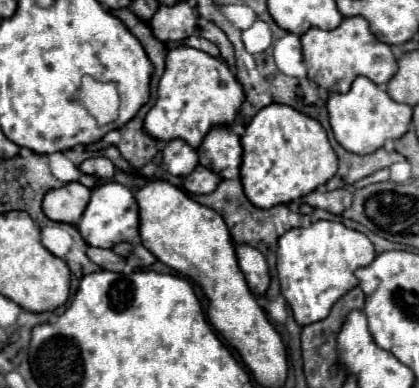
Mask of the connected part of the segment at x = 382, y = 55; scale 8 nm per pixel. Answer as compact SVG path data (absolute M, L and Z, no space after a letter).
M344 17L344 21L332 31L312 27L302 35L302 53L308 69L308 79L330 93L346 93L358 75L372 79L376 85L384 85L398 71L390 45L378 41L372 35L364 17Z

